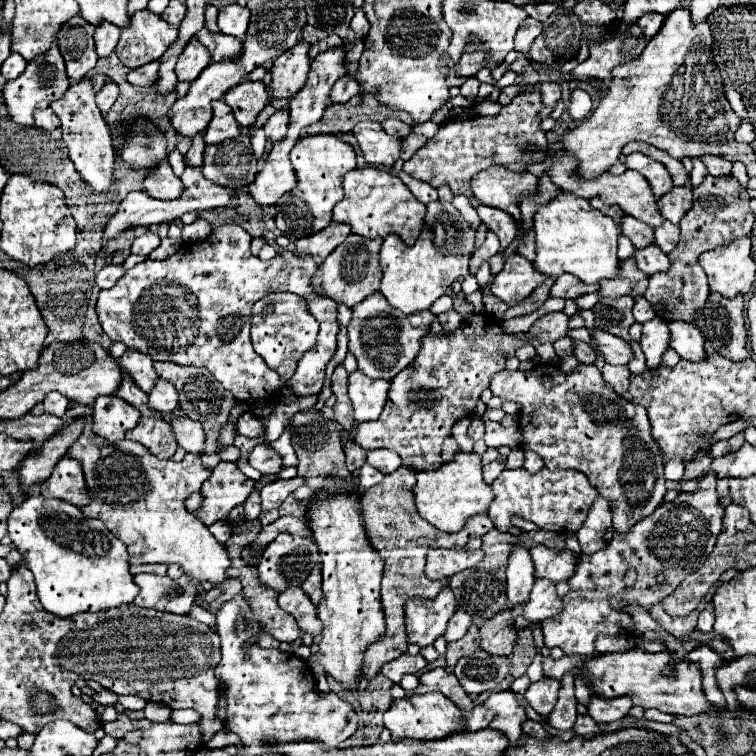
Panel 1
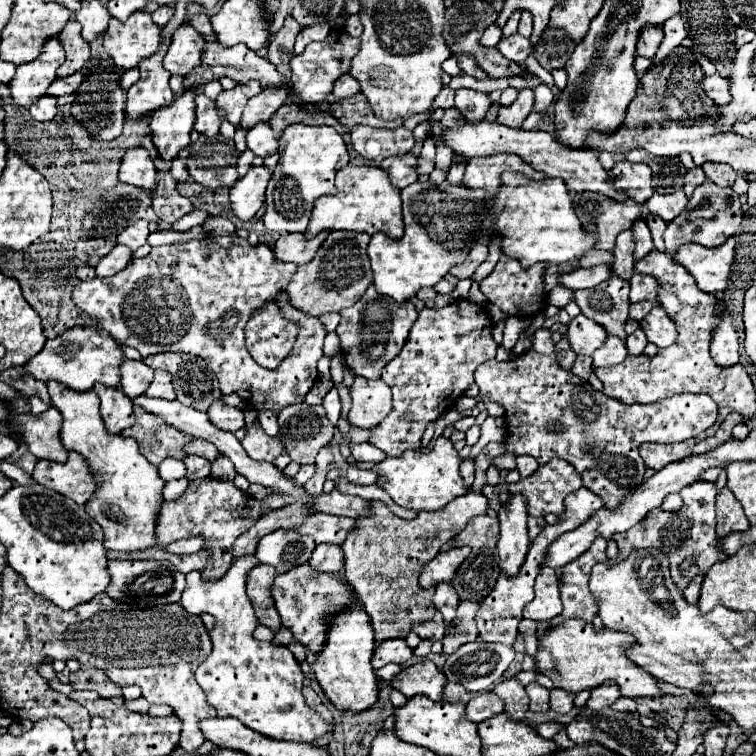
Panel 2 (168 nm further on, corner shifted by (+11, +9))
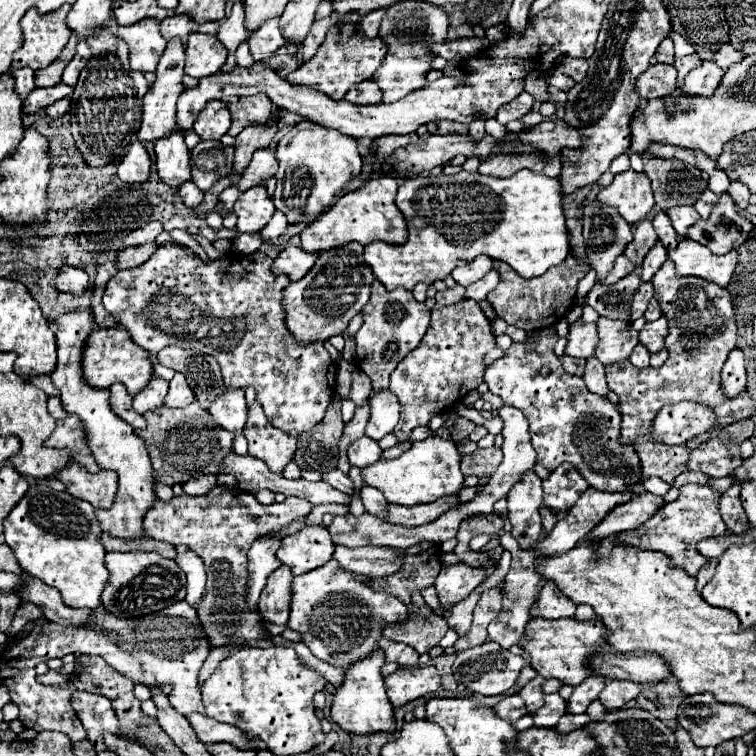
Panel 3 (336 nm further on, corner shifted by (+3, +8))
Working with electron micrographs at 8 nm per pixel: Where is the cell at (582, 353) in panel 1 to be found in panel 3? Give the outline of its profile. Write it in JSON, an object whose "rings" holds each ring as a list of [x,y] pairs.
{"rings":[[[594,356],[586,360],[586,370],[584,370],[582,378],[590,392],[600,394],[600,396],[606,396],[610,392],[608,384],[606,384],[606,376],[604,376],[604,366]]]}

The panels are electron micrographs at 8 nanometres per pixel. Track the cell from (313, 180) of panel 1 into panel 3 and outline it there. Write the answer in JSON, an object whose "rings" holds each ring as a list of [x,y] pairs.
{"rings":[[[300,122],[284,134],[278,142],[276,156],[280,168],[276,172],[278,182],[274,204],[276,210],[284,212],[288,224],[302,224],[304,220],[322,214],[324,208],[338,198],[338,192],[362,172],[362,158],[356,150],[356,140],[312,122]]]}

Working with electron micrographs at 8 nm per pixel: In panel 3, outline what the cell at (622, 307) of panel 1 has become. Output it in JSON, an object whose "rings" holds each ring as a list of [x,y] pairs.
{"rings":[[[628,274],[612,286],[594,284],[586,296],[586,304],[592,306],[600,316],[630,322],[630,304],[640,286],[638,274]]]}

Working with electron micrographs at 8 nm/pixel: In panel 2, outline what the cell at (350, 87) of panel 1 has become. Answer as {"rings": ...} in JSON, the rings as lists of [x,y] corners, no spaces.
{"rings":[[[342,75],[342,77],[334,83],[332,95],[334,95],[336,99],[348,99],[348,97],[354,97],[356,93],[360,93],[360,83],[358,83],[352,75]]]}

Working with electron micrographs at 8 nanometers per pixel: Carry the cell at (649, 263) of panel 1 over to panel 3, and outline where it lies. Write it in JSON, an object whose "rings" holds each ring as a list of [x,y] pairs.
{"rings":[[[666,260],[662,264],[662,268],[654,274],[652,278],[654,284],[654,298],[660,302],[662,312],[670,324],[670,334],[666,340],[666,350],[670,352],[666,364],[662,364],[660,368],[634,368],[628,360],[620,362],[620,364],[610,364],[606,366],[606,378],[608,378],[608,386],[612,392],[618,394],[620,402],[620,414],[622,414],[622,436],[620,440],[626,444],[634,444],[638,456],[640,456],[640,464],[642,464],[642,476],[658,476],[664,482],[672,484],[674,478],[682,472],[688,470],[688,456],[690,452],[698,446],[698,440],[706,440],[706,438],[696,438],[688,444],[682,446],[666,446],[666,444],[656,444],[650,438],[650,426],[652,420],[656,416],[656,412],[668,404],[668,402],[680,402],[680,400],[696,400],[696,402],[706,402],[708,406],[712,406],[718,412],[718,432],[742,418],[748,418],[754,414],[753,401],[745,390],[736,398],[728,398],[722,390],[720,384],[720,368],[726,360],[726,354],[736,346],[736,318],[734,318],[734,306],[730,300],[730,294],[726,288],[720,288],[716,284],[708,284],[706,280],[700,280],[696,276],[678,276],[676,274],[676,266],[672,264],[672,260]]]}

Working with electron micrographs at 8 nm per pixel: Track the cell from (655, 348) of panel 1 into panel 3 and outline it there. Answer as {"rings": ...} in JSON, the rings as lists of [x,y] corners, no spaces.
{"rings":[[[636,344],[634,352],[630,354],[630,362],[636,368],[644,368],[644,366],[648,366],[648,360],[650,360],[650,352],[644,348],[644,344]]]}

